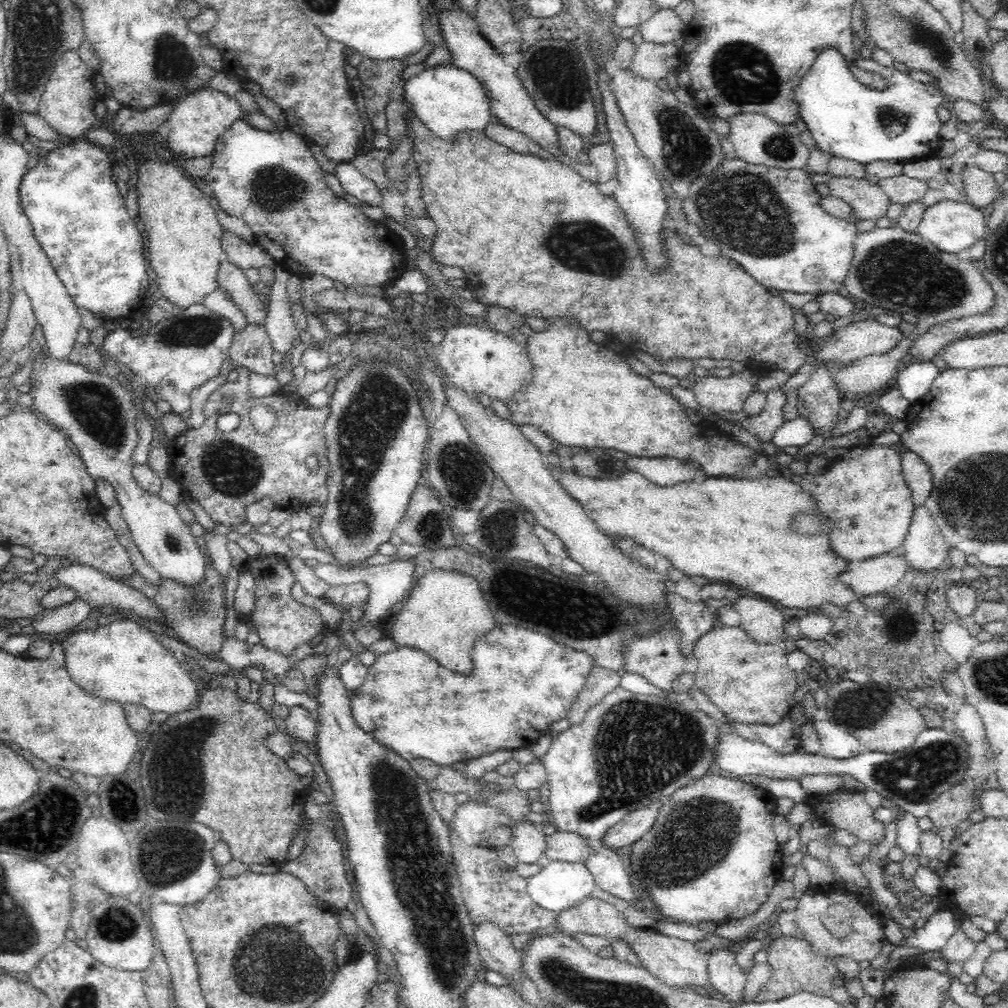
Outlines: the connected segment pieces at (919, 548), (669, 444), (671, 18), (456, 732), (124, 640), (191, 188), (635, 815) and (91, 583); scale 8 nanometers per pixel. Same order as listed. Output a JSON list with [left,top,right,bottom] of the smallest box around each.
[[903,505,949,571],[508,320,771,479],[636,9,686,44],[350,625,595,767],[62,619,199,715],[135,160,224,309],[601,802,661,850],[45,563,162,623]]

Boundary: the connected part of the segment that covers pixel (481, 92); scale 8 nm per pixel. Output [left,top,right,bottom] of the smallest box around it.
[403,64,493,141]

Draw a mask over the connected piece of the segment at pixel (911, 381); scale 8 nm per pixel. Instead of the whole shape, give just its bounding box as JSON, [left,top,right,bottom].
[896,363,939,404]

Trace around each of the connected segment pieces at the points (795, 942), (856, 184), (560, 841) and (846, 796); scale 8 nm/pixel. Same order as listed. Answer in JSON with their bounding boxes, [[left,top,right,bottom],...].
[[753,934,846,1002],[825,174,892,223],[542,832,591,863],[807,790,885,848]]

